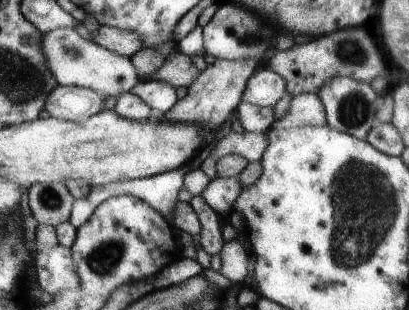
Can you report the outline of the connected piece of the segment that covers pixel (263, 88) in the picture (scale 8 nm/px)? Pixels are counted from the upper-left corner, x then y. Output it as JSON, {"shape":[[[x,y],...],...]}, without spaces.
{"shape":[[[265,65],[250,78],[243,101],[264,107],[274,107],[287,92],[286,84],[287,81],[283,75],[277,74]]]}

